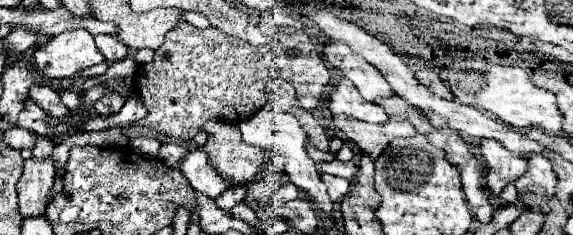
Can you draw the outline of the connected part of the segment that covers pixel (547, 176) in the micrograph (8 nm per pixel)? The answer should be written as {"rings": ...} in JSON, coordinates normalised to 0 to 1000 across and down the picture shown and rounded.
{"rings":[[[944,655],[920,664],[920,732],[899,774],[906,817],[906,860],[923,894],[958,902],[958,851],[969,834],[972,749],[962,689]]]}

